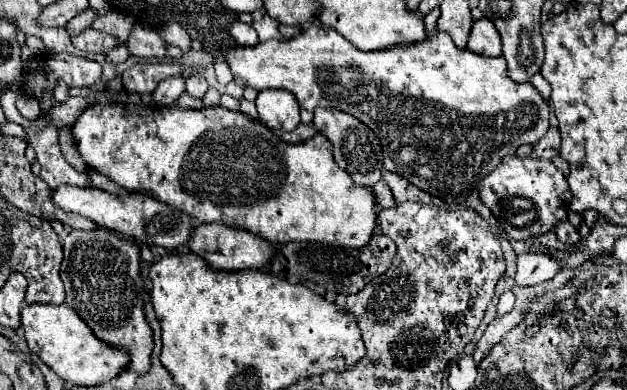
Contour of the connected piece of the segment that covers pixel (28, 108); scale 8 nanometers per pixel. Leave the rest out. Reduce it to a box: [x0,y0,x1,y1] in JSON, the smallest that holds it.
[16,96,42,118]

